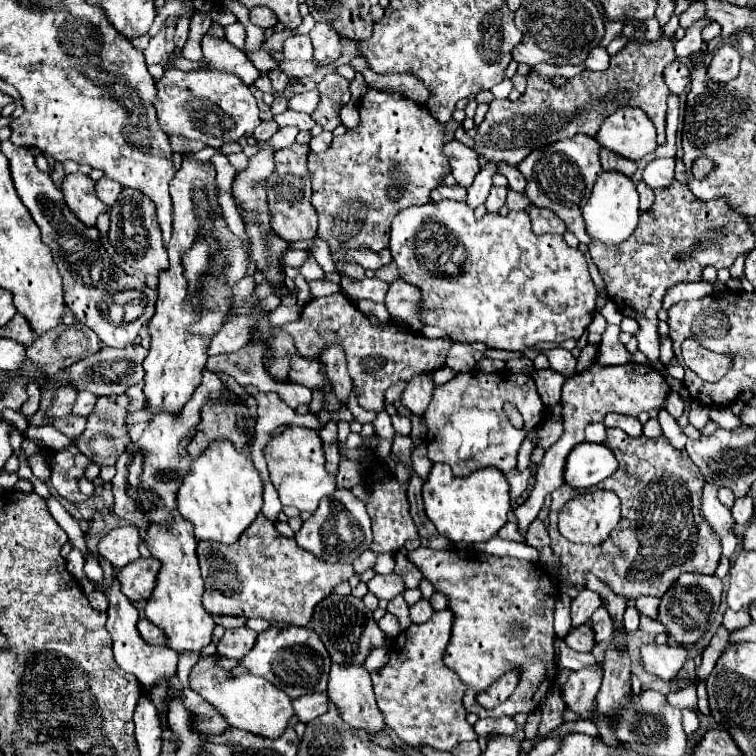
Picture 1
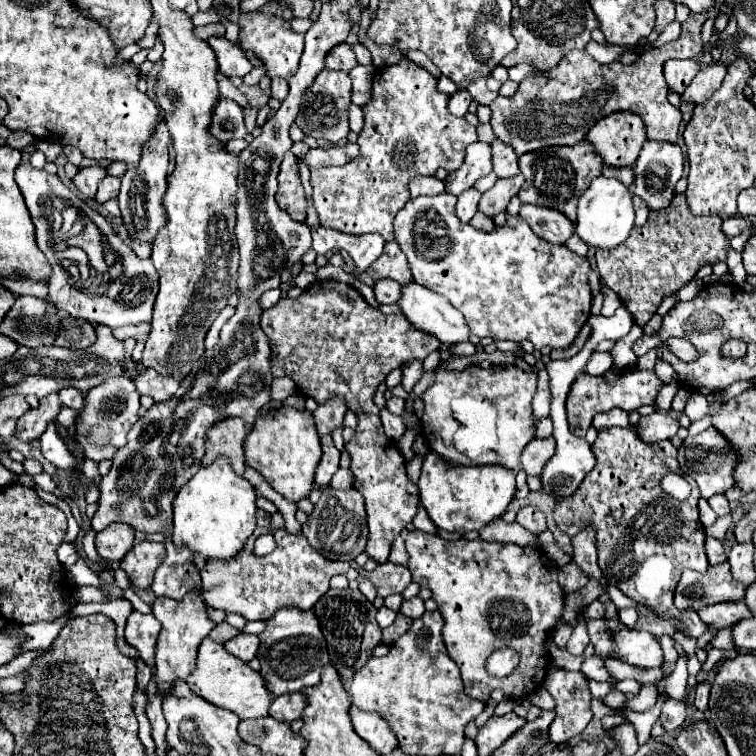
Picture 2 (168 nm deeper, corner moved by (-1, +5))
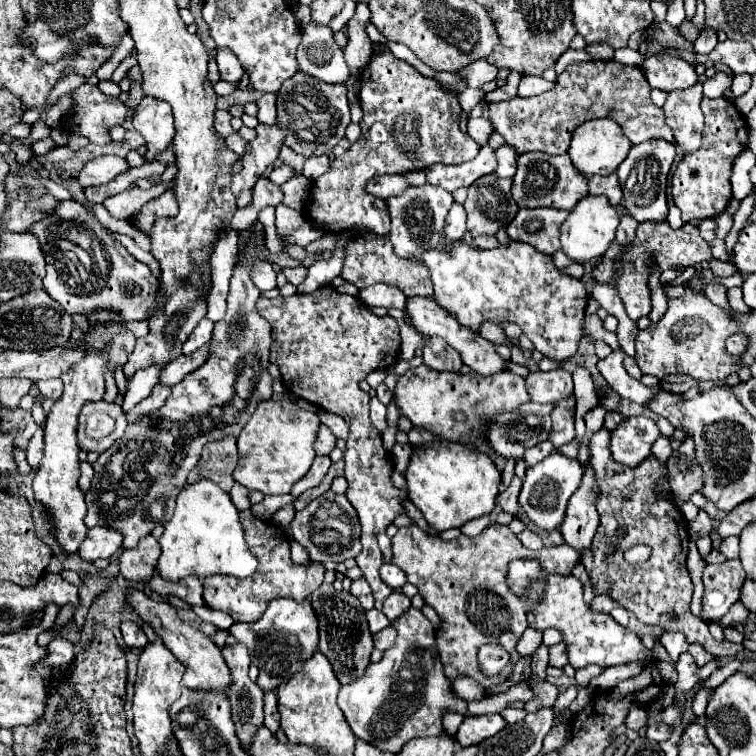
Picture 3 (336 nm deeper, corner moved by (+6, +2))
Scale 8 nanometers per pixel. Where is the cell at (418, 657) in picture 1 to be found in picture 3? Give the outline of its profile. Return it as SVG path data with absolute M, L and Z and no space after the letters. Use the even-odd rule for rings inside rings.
M416 608L396 618L392 626L398 630L396 644L384 652L380 662L372 662L362 678L340 688L338 706L346 716L356 738L362 738L380 750L398 754L412 738L442 736L442 718L448 712L468 714L464 698L454 694L452 682L444 674L444 664L436 652L434 626Z

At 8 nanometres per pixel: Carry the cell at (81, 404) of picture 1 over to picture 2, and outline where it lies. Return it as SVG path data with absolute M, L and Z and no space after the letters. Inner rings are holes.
M65 387L57 395L59 395L61 403L71 407L73 411L79 411L79 407L83 407L83 393L79 389L75 389L75 387Z

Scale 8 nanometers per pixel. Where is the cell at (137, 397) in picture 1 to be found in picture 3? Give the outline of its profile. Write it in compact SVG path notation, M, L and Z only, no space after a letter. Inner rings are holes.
M204 344L204 346L198 348L194 354L180 356L180 358L172 360L168 366L162 368L158 382L160 382L162 386L168 386L168 388L180 384L186 374L190 374L192 370L200 368L200 366L206 362L206 358L208 358L208 348L210 348L210 344Z

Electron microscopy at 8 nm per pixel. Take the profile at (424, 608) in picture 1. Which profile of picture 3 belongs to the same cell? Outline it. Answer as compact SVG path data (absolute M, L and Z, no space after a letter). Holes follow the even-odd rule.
M392 592L386 602L384 602L384 608L382 612L388 616L390 622L394 622L400 614L404 614L404 610L408 610L412 604L410 604L410 598L404 596L402 592Z

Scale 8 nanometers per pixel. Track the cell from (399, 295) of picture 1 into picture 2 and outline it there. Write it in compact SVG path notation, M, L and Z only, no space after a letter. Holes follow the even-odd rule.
M417 283L405 285L399 307L419 331L437 337L443 345L469 341L469 327L463 315L431 289L419 287Z

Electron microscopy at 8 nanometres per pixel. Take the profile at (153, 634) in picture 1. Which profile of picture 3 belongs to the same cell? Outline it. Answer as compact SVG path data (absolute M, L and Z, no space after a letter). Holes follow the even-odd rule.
M122 622L120 628L122 628L124 644L126 644L130 650L134 650L134 648L142 650L142 648L148 644L146 634L142 632L142 628L140 628L136 622Z

